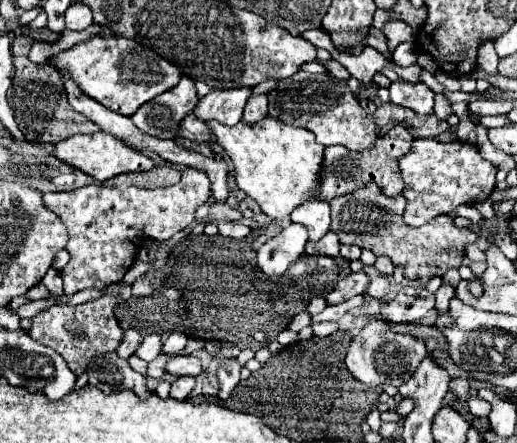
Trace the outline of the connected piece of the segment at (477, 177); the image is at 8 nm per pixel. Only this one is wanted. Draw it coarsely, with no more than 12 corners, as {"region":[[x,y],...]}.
{"region":[[417,139],[401,157],[405,223],[495,188],[473,143]]}

